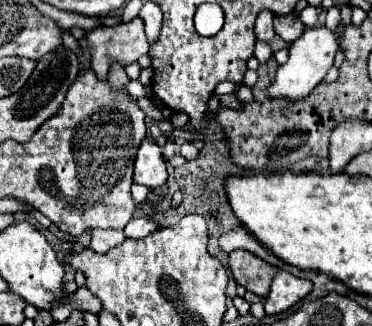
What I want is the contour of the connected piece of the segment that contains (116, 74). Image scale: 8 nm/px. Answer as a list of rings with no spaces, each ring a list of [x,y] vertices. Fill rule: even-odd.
[[[116,62],[111,64],[108,81],[113,83],[113,89],[123,89],[125,91],[125,85],[129,83],[129,77],[127,77],[123,65]]]

